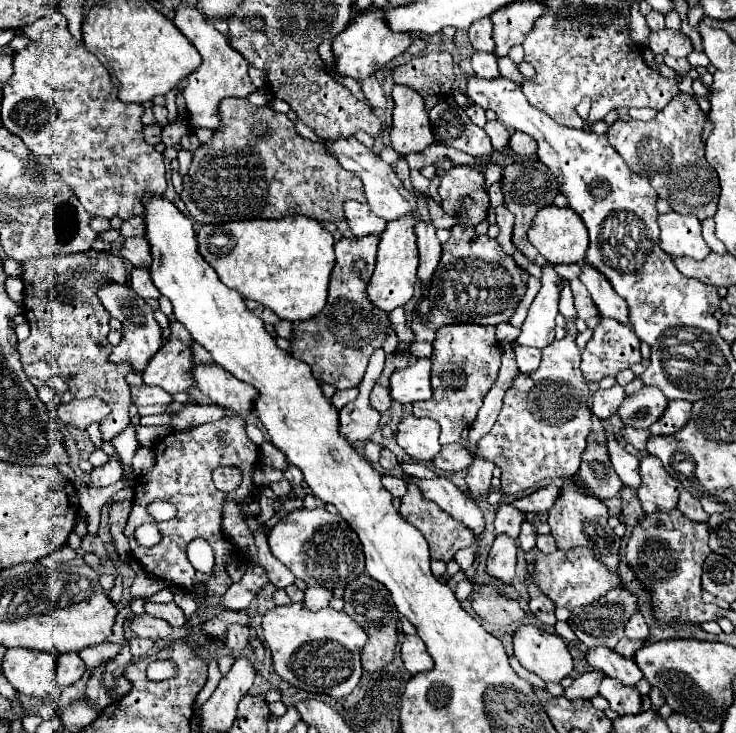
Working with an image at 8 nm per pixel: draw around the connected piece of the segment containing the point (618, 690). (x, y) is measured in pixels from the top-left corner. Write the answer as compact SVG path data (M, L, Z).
M603 678L599 694L609 702L609 708L619 714L639 714L641 712L641 694L635 686L623 686L615 678Z

